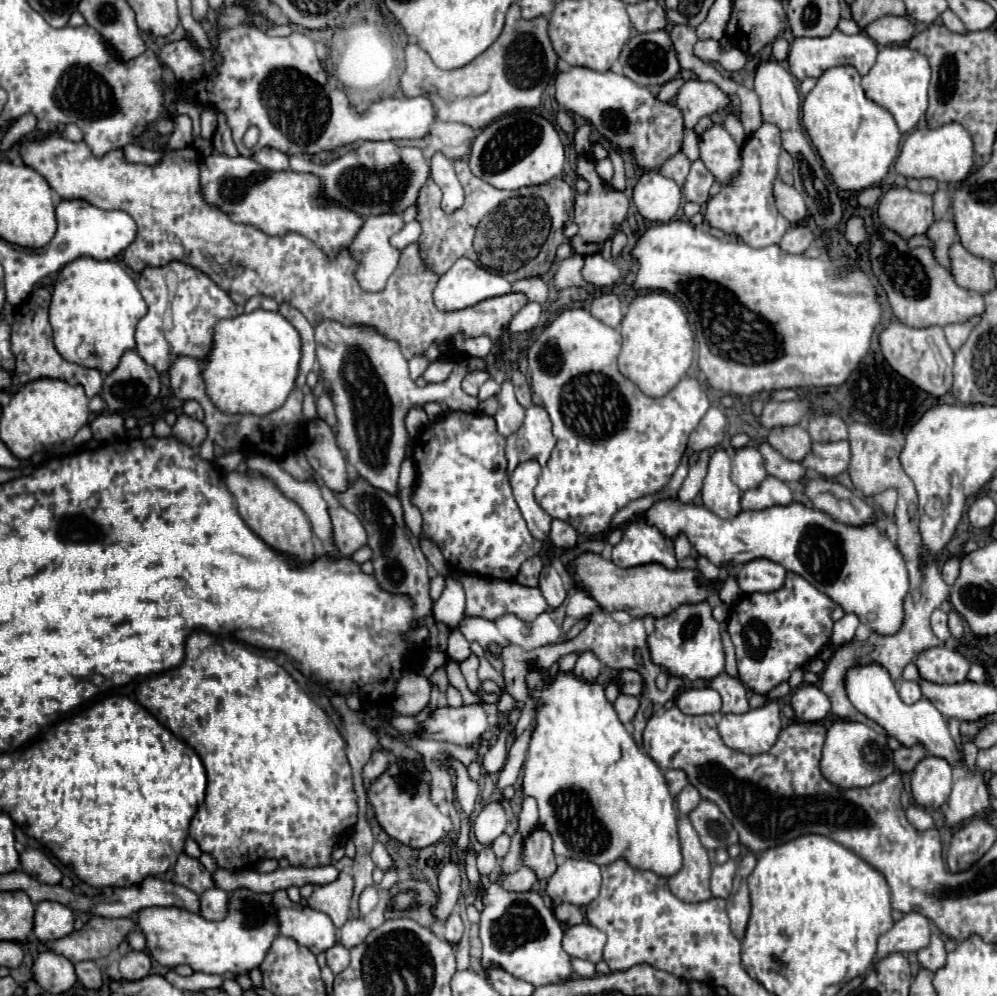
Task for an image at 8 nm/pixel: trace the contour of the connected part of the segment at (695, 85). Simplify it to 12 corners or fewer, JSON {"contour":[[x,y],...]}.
{"contour":[[690,79],[676,105],[684,125],[728,107],[730,97],[714,83]]}

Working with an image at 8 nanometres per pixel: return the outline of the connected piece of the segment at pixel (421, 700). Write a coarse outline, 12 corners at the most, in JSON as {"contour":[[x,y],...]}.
{"contour":[[406,671],[396,687],[394,709],[418,715],[430,701],[422,673]]}

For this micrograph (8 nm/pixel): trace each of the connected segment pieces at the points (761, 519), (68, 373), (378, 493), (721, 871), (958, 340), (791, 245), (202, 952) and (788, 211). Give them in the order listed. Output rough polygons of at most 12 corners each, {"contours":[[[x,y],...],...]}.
{"contours":[[[660,499],[640,515],[716,567],[770,559],[880,635],[908,571],[876,527],[790,503],[720,519]],[[50,291],[14,309],[10,393],[50,377],[100,393],[102,373],[66,361],[48,321]],[[356,477],[338,501],[360,517],[374,573],[432,613],[428,561],[400,499]],[[734,859],[714,865],[710,891],[726,899],[738,869]],[[980,317],[962,325],[946,325],[948,345],[954,351],[964,345]],[[790,227],[780,241],[786,253],[804,253],[814,241],[810,227]],[[236,889],[222,921],[138,911],[168,969],[250,973],[278,935],[268,893]],[[776,179],[776,209],[790,223],[808,215],[804,197]]]}

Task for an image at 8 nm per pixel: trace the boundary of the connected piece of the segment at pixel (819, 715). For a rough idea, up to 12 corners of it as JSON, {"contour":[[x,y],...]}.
{"contour":[[800,685],[790,699],[796,719],[822,721],[830,701],[818,685]]}

